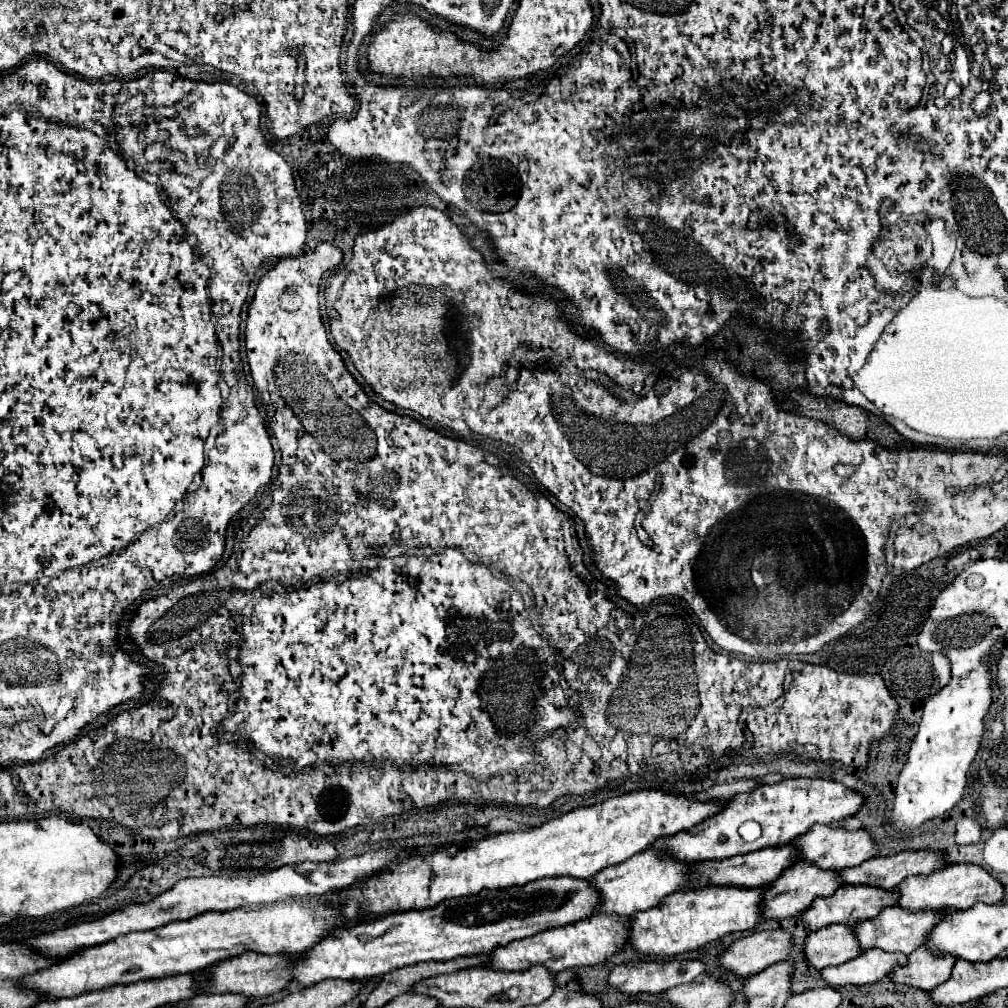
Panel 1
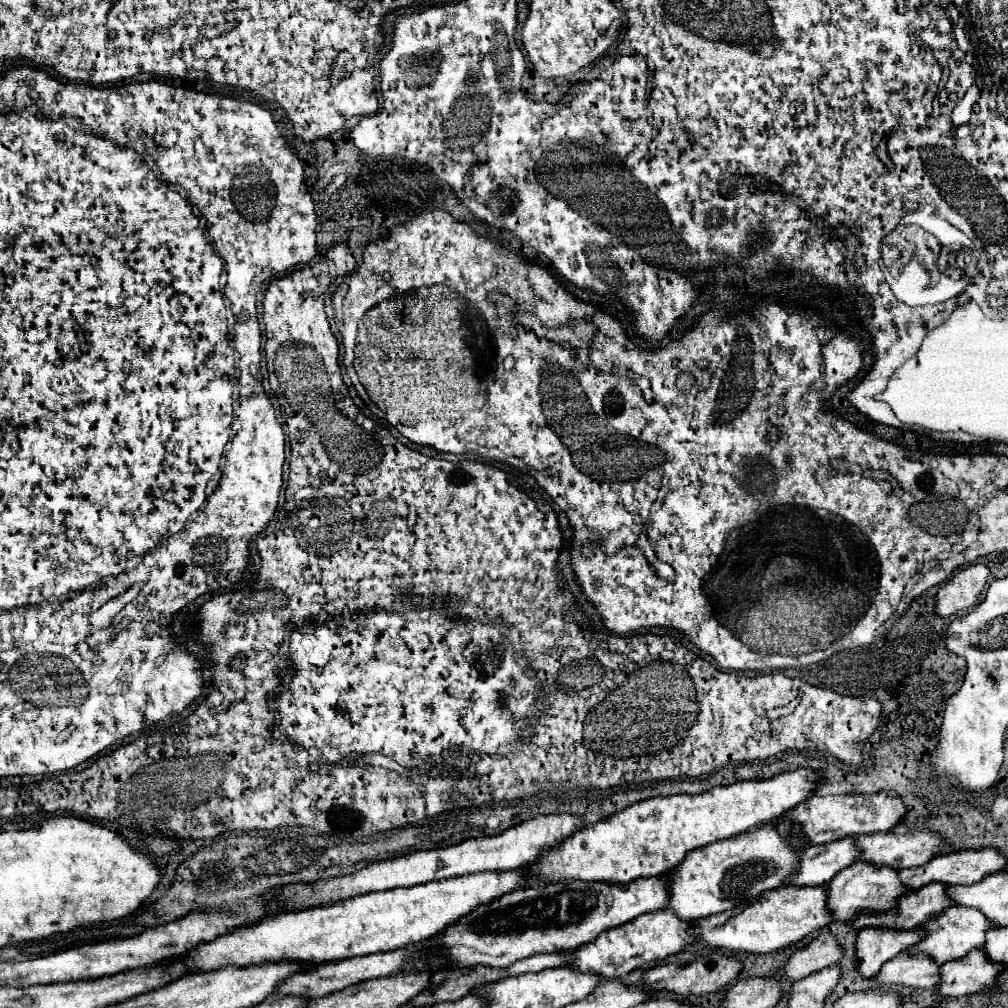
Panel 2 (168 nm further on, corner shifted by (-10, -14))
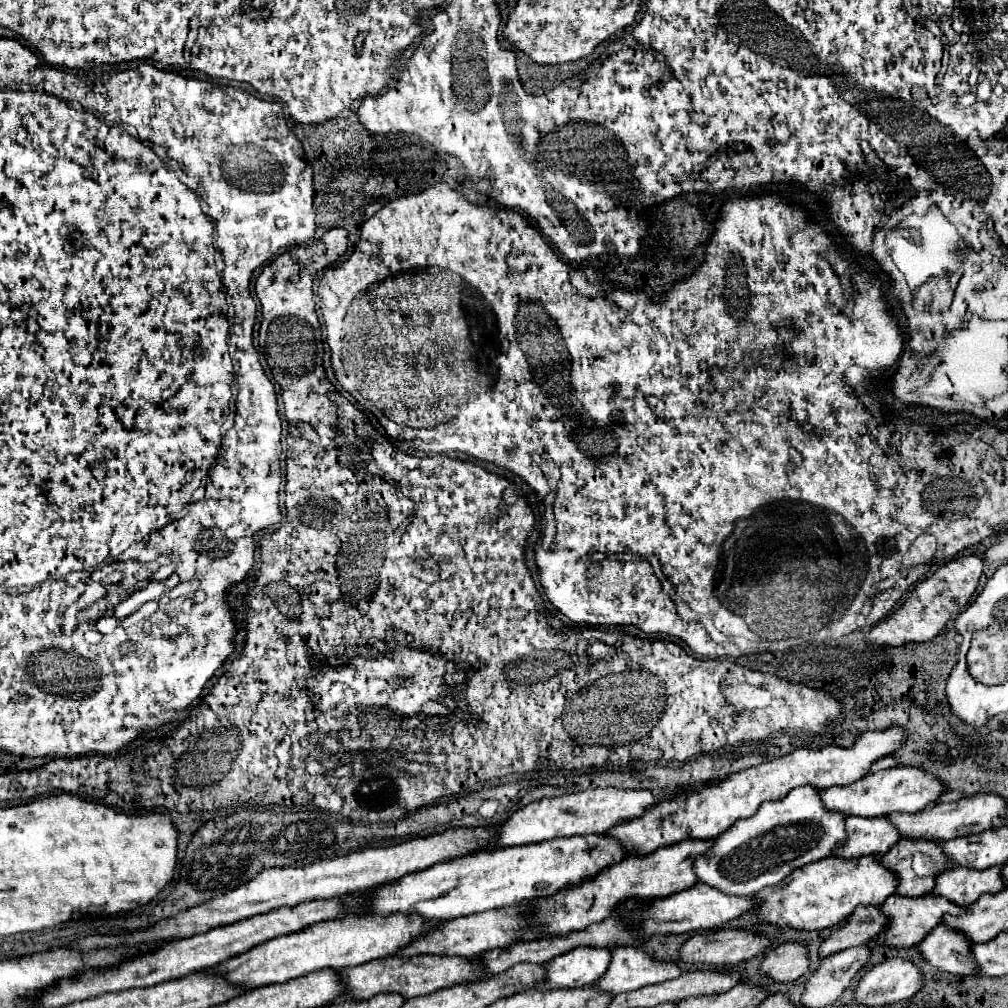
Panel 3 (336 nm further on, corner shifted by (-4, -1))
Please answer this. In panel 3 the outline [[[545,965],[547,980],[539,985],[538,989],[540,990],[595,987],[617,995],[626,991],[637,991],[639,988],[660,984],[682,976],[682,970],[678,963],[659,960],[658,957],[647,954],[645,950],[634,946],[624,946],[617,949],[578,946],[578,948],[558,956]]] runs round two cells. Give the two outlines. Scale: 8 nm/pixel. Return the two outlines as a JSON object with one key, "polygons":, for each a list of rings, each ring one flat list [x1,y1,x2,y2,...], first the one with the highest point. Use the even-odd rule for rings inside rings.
{"polygons":[[[578,946,546,963,547,980,540,990,594,987,612,960,612,949]],[[624,946,612,949,612,960,607,972,594,983,594,987,617,995,674,980,679,976,682,976,682,970,678,963,659,960,638,947]]]}

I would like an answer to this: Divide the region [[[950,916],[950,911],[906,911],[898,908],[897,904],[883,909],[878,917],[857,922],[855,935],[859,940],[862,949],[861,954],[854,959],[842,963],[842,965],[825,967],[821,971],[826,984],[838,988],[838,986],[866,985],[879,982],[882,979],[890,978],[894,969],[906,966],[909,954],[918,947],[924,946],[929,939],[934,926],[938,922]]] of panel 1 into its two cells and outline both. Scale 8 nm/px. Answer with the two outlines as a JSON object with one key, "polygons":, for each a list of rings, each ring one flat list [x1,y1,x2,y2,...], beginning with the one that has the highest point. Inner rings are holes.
{"polygons":[[[897,904,883,909,878,917,857,922,855,925,855,935,859,940,862,950,866,949,884,949,888,952,903,953,905,956,913,953,918,947,924,946,924,942,929,939,934,926,938,922,950,916,950,911,906,911,898,908]],[[866,949,854,959,842,963,842,965,825,967,821,971,826,984,838,988,838,986,866,985,890,978,894,969,906,966,908,956,903,953,888,952,884,949]]]}

